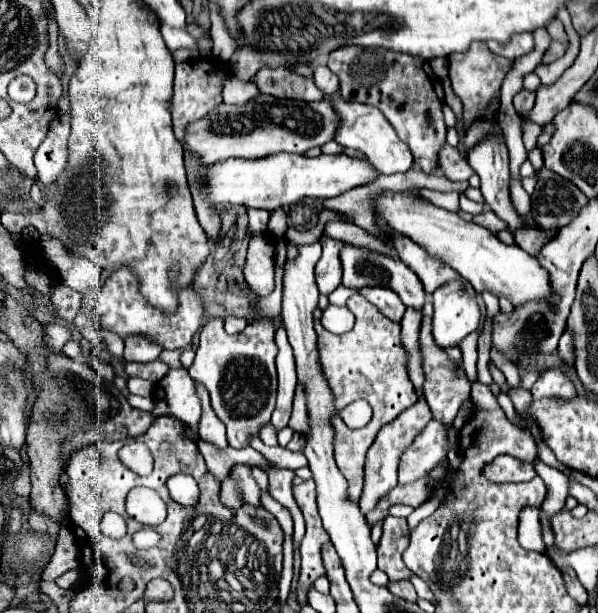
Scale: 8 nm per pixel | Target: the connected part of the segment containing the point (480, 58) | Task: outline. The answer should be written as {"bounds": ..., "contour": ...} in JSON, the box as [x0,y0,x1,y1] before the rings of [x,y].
{"bounds":[448,41,508,129],"contour":[[[474,41],[466,53],[454,53],[448,55],[448,65],[450,65],[450,81],[454,93],[462,99],[464,103],[464,129],[476,121],[478,113],[490,103],[492,97],[500,95],[500,85],[504,75],[508,73],[508,59],[494,55],[486,43]]]}

